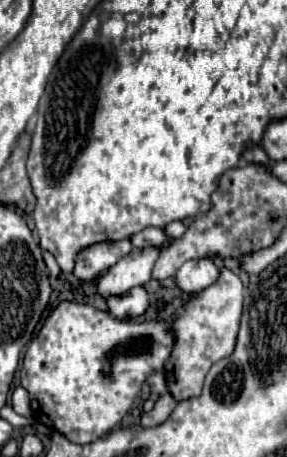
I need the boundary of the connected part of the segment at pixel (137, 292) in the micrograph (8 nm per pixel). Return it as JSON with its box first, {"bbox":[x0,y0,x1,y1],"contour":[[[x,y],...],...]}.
{"bbox":[107,287,149,319],"contour":[[[133,287],[127,295],[107,297],[107,307],[117,319],[137,319],[149,309],[149,295],[143,287]]]}

